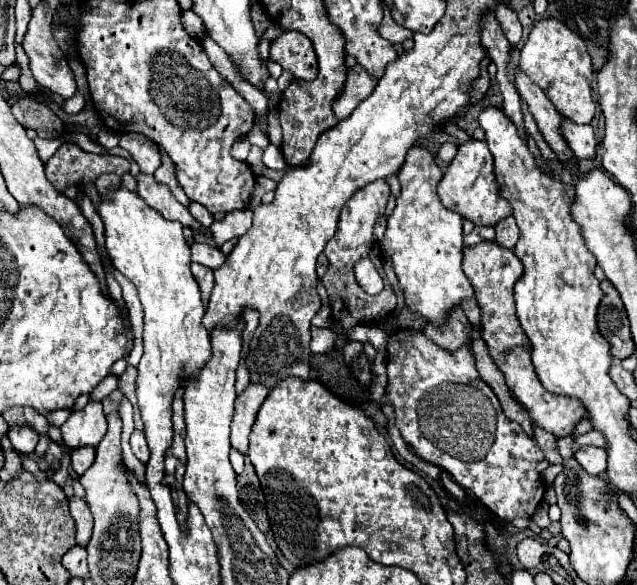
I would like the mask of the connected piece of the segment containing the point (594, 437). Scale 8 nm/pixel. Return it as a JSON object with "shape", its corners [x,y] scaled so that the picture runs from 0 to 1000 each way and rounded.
{"shape":[[[929,735],[917,745],[904,745],[904,759],[907,762],[920,762],[920,759],[929,759],[929,762],[942,762],[942,766],[954,766],[951,759],[951,749],[939,738],[939,735]]]}

